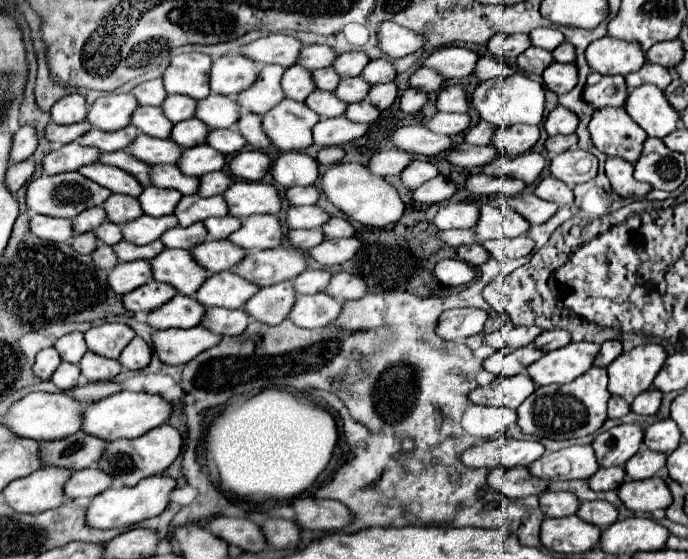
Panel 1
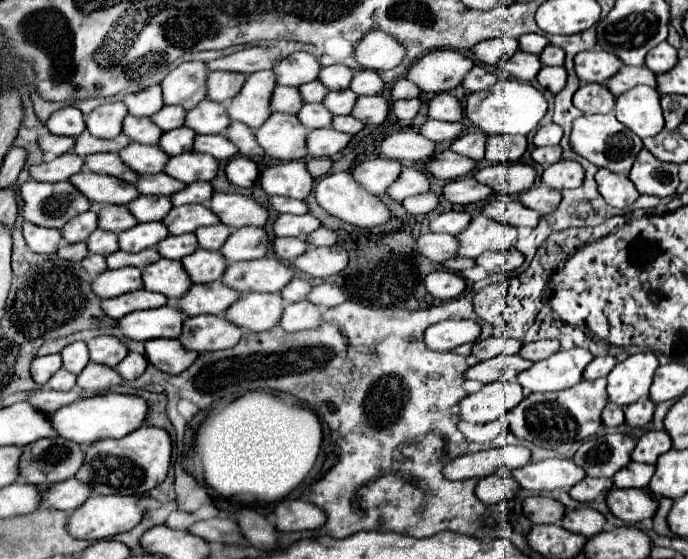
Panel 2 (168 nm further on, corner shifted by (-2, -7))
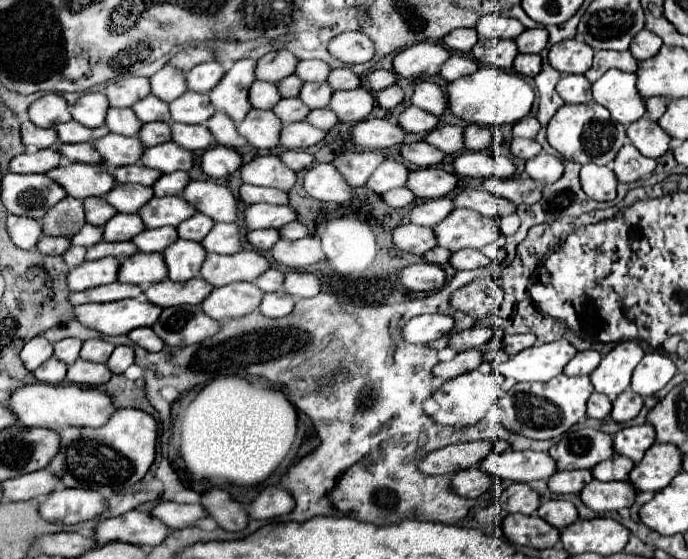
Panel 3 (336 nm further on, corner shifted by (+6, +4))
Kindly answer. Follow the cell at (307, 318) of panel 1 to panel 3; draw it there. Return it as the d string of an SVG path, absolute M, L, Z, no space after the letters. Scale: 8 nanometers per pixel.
M278 290L278 292L270 292L270 294L264 294L258 310L268 316L268 318L282 318L282 316L288 316L294 308L296 300L286 296L286 292Z

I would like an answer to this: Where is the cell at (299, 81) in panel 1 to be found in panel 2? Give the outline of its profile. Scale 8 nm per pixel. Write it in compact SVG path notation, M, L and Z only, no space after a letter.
M278 85L272 95L272 111L284 111L284 113L298 113L304 105L304 99L300 95L300 89Z

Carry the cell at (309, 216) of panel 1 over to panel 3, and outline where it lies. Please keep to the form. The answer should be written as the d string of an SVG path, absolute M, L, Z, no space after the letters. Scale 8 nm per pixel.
M250 204L244 210L244 224L248 230L258 228L282 228L288 222L294 222L294 210L290 206L272 206L272 204Z

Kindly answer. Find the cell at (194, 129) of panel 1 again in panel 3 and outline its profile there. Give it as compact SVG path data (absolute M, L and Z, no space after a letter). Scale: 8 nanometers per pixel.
M150 122L150 124L140 128L138 138L146 148L150 148L150 146L168 142L170 140L170 128L166 122Z

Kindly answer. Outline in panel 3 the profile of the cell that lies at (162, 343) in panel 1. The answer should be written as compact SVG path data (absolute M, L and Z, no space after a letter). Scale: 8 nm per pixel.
M136 328L136 330L128 332L128 338L130 338L134 344L138 344L138 346L150 350L150 352L160 352L160 350L164 348L162 340L158 340L158 336L154 334L152 328Z

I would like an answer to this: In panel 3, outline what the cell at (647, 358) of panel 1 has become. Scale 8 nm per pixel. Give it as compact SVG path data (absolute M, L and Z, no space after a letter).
M636 340L620 342L614 350L610 350L602 358L598 368L590 374L594 390L614 400L618 394L622 394L630 386L632 372L642 360L642 356L644 356L644 350Z

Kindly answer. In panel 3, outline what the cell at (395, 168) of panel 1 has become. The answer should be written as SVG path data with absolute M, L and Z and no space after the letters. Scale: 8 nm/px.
M344 152L334 158L334 168L342 174L342 178L352 186L364 186L370 174L384 162L386 158L378 152Z

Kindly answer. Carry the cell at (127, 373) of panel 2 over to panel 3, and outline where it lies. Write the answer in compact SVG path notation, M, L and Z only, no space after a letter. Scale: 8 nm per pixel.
M116 346L108 360L108 368L112 374L124 374L124 370L134 364L134 350L128 346Z

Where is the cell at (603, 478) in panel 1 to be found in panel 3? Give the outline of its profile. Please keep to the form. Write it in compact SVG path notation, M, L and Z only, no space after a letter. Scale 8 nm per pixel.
M558 470L548 478L548 488L554 494L578 494L590 480L592 480L590 470L568 470L568 472Z

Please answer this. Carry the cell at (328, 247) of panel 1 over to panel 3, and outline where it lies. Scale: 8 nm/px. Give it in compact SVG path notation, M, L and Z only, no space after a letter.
M300 238L300 240L278 240L272 250L272 258L288 268L306 268L324 258L318 238Z

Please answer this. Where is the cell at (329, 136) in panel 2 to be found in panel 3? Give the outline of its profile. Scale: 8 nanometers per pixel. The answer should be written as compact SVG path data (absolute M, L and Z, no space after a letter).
M304 120L302 122L294 122L294 124L286 124L280 132L280 148L286 148L286 150L300 150L300 148L308 148L308 146L314 146L318 144L322 138L324 138L326 132L318 130L318 128L312 128L310 124L306 124Z

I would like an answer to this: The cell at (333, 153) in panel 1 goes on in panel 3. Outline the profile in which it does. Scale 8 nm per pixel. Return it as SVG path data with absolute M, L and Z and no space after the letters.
M286 150L286 152L280 152L280 160L294 172L298 170L304 170L308 166L312 166L314 162L314 156L308 154L308 152L302 152L302 150Z

